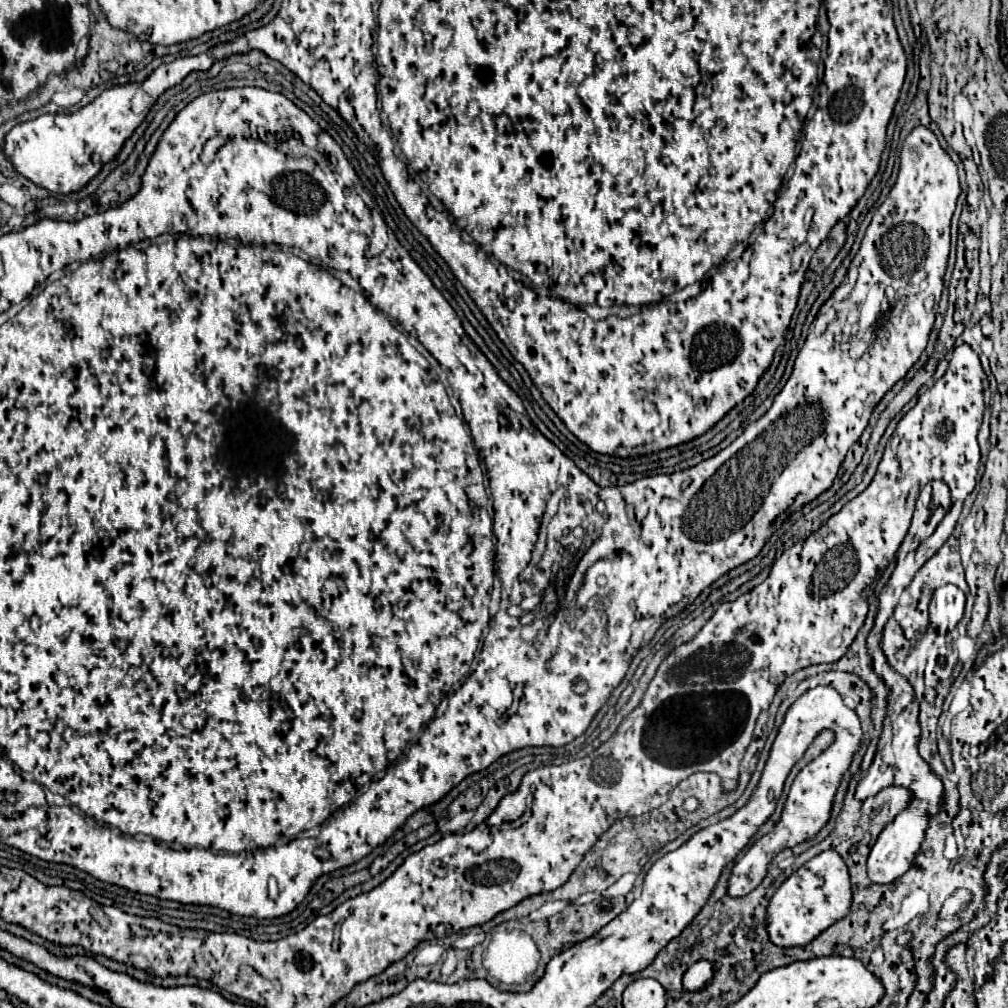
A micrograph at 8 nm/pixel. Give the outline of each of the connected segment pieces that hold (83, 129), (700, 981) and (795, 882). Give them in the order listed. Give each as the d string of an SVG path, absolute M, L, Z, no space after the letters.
M203 52L199 56L179 58L171 64L161 64L145 82L141 84L125 84L113 86L101 92L91 104L83 106L73 114L41 114L31 122L17 124L5 136L5 154L15 170L29 178L33 184L49 190L49 192L77 192L85 184L89 184L101 168L115 160L125 144L125 140L135 132L135 128L145 120L149 108L141 112L133 112L133 100L137 92L149 94L151 104L169 88L183 82L183 78L193 70L209 70L211 68L211 52Z
M701 960L685 972L683 984L687 990L701 990L709 982L711 976L713 976L713 964L707 960Z
M825 850L819 856L811 858L807 864L797 868L773 894L767 906L765 928L775 946L805 946L817 938L831 924L841 920L851 906L851 884L843 858Z

